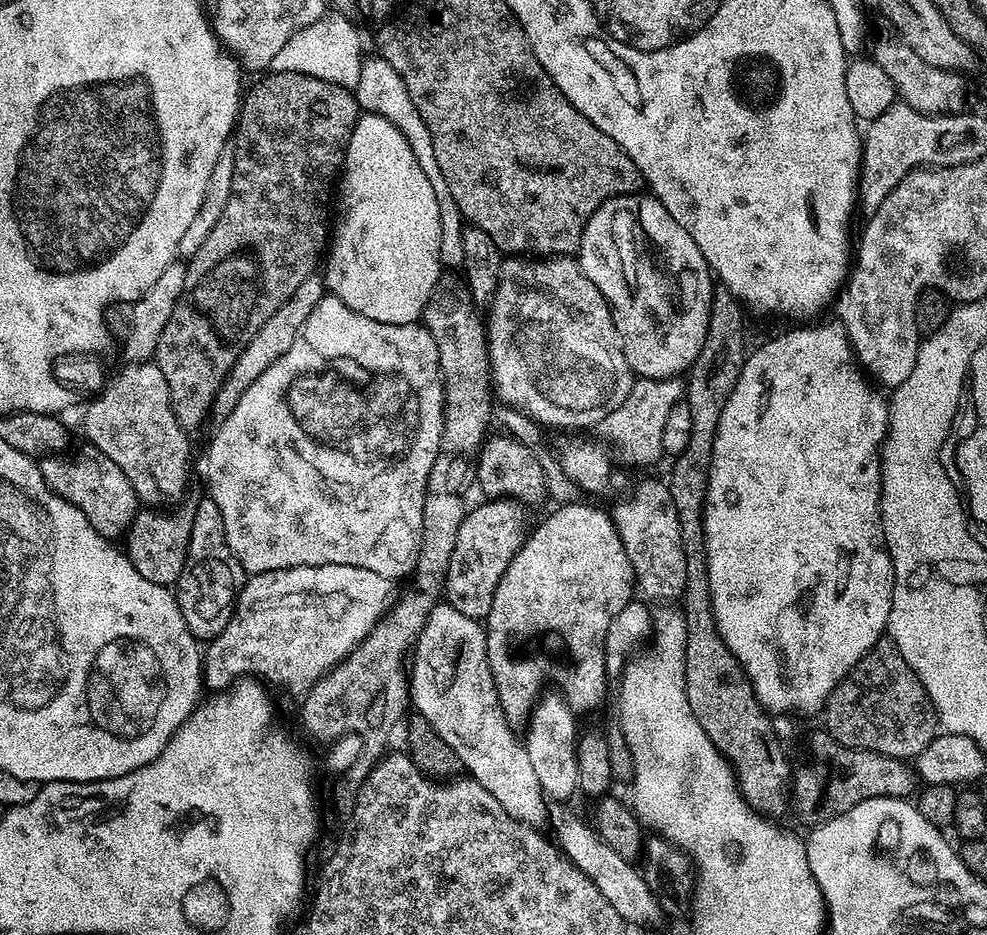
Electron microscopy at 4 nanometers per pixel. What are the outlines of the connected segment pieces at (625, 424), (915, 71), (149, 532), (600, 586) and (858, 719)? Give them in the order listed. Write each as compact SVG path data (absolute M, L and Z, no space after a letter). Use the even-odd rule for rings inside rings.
M636 378L632 381L632 393L618 406L618 410L610 410L606 418L595 425L599 439L605 445L616 447L615 455L628 464L652 464L659 456L665 455L662 446L662 430L666 427L666 417L676 404L681 403L686 396L686 384L683 379L646 380ZM613 444L613 445L612 445Z
M891 26L884 29L876 36L872 44L872 60L882 67L884 73L894 82L897 97L903 103L914 106L914 110L925 112L927 116L941 114L955 114L961 111L964 100L964 79L958 72L947 72L944 68L930 66L930 62L922 62L910 46L906 46L904 37Z
M185 499L175 510L140 510L127 530L126 555L128 560L146 578L155 584L172 586L177 583L188 557L190 530L194 526L194 510L197 501ZM181 507L181 508L180 508ZM180 508L180 509L179 509ZM176 511L177 512L172 512Z
M564 504L527 533L510 566L494 590L486 617L484 637L492 677L504 717L513 726L523 725L531 715L544 676L553 680L573 713L592 712L604 700L610 677L604 661L604 643L615 615L634 600L634 577L630 558L618 538L612 517L592 504Z
M881 638L834 686L824 702L823 716L823 727L843 748L870 750L905 762L922 754L938 734L936 707L890 638Z

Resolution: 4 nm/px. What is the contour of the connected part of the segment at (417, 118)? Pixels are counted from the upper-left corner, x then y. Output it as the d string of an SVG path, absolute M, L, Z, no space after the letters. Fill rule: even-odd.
M374 54L374 57L366 59L356 80L356 88L353 89L353 96L356 98L356 104L359 105L363 113L376 113L388 122L401 130L403 136L410 144L410 150L414 153L414 158L422 170L431 189L433 189L434 198L436 198L439 212L439 222L442 227L441 237L439 239L439 258L443 267L456 269L462 266L462 234L464 233L464 219L458 210L457 203L454 202L450 194L449 186L446 185L446 178L442 177L442 170L439 169L438 160L434 155L434 144L432 132L422 116L418 114L417 107L414 106L413 99L410 98L409 90L406 84L396 70L386 60Z

